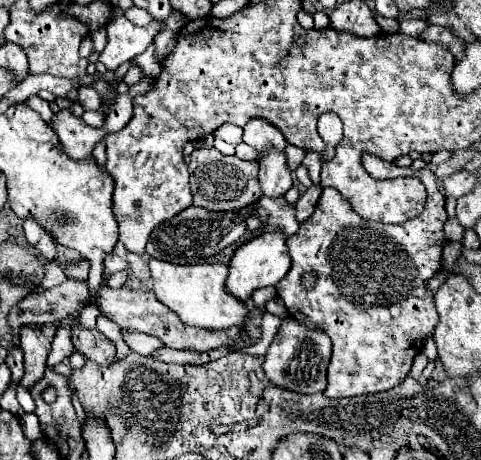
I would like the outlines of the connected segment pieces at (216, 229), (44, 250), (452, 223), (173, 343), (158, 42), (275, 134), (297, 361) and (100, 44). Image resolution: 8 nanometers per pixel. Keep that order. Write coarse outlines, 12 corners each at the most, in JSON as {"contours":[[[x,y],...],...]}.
{"contours":[[[284,197],[236,211],[190,205],[160,223],[146,253],[230,263],[268,231],[300,229]],[[32,219],[24,221],[26,241],[48,261],[56,259],[52,235]],[[448,219],[444,233],[449,241],[461,241],[465,229],[458,219]],[[98,287],[100,315],[166,347],[204,353],[236,345],[242,327],[180,323],[150,291]],[[160,31],[154,39],[156,59],[162,61],[176,43],[176,33]],[[264,119],[244,125],[244,143],[256,151],[286,149],[284,135]],[[284,319],[264,361],[276,387],[324,391],[332,343]],[[106,28],[90,33],[95,51],[100,54],[108,42]]]}

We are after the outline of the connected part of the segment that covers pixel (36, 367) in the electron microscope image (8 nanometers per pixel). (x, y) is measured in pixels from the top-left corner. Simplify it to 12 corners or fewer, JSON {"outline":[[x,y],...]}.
{"outline":[[60,323],[20,327],[24,377],[30,391],[44,377],[50,343]]}

